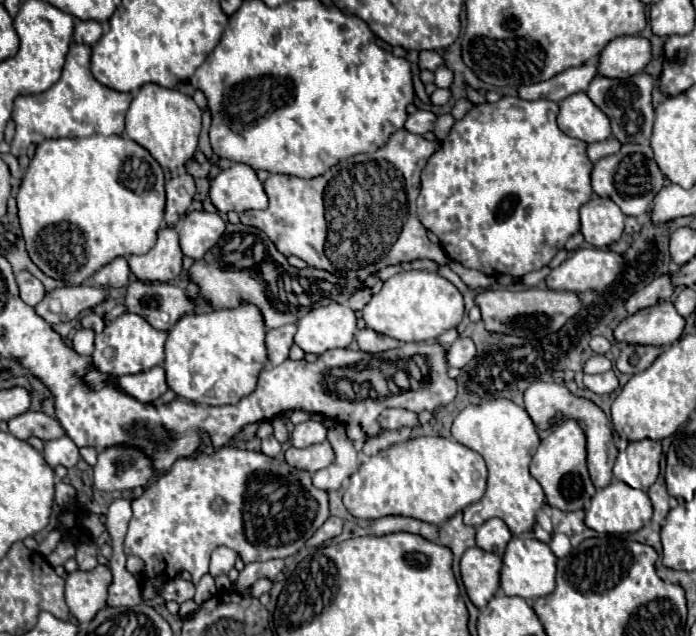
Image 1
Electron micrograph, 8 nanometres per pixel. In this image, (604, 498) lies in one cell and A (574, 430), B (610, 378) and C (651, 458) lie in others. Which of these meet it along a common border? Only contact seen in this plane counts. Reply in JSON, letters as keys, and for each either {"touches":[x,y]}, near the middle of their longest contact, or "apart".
{"A":{"touches":[590,500]},"B":"apart","C":{"touches":[636,488]}}

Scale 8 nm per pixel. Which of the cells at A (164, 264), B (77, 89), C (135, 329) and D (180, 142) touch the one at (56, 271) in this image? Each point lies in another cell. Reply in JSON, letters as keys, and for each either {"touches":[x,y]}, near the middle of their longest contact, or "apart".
{"A":{"touches":[151,248]},"B":{"touches":[79,137]},"C":"apart","D":{"touches":[146,150]}}

